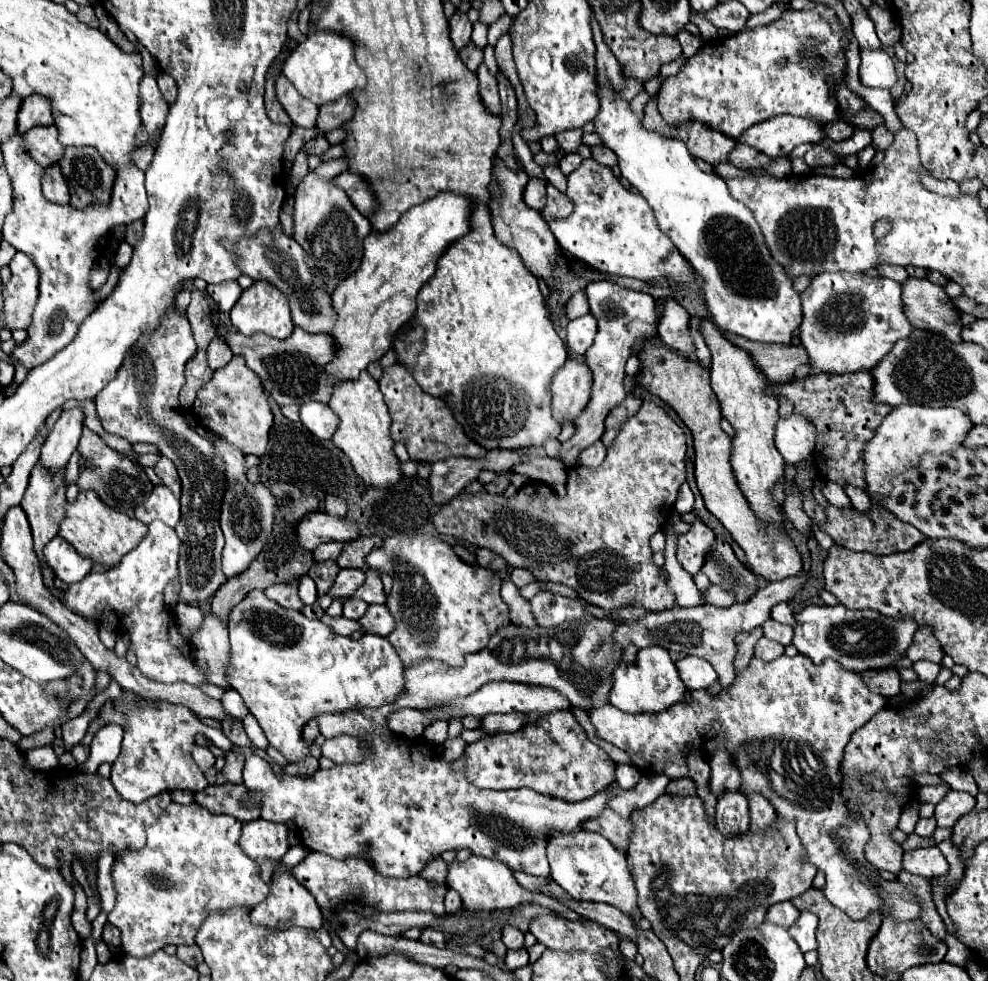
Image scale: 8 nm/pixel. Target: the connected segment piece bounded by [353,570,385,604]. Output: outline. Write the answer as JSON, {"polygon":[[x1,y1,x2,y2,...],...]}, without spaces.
{"polygon":[[369,570,369,576,365,580,363,586,359,586,353,594,353,598,359,598,359,600,365,600,367,604,377,604,377,602,385,602,385,594,383,594,383,584,381,584,381,578]]}

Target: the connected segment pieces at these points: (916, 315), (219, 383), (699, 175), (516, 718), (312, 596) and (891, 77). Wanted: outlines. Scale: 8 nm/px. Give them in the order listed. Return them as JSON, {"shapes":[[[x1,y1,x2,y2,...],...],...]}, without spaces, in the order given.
{"shapes":[[[909,278,903,282,903,304,913,328,947,336,953,344,961,342,961,314,943,286,933,284,927,278]],[[233,356,233,360,225,368,213,372,211,380,197,392,197,400,191,406,191,414,201,428,207,428,209,432,223,436,245,456,265,454,269,442,269,428,273,426,273,414,263,392,261,380,253,370,247,368,241,356]],[[599,84,597,92,601,110,593,120,595,134,617,154,621,174,645,196,655,212,659,228,673,240,679,252,693,266,695,274,703,280,707,310,713,314,717,328,755,342,791,342,793,332,801,324,801,300,793,290,793,280,787,276,787,272,783,272,779,262,771,258,771,250,763,240,763,232,753,218,753,212,729,194,723,178,717,174,705,174,695,164,695,158,691,158,687,146,681,140,665,138,653,130,647,130,637,112,631,108,631,102,611,84]],[[519,712,511,714,489,714,483,718,481,730,487,734,497,734,497,732,517,732,527,724,527,716,519,716]],[[307,574,300,578,298,590,298,594,305,605,312,605,318,597,316,584]],[[861,48,861,66,859,66,861,84,869,88,887,88,891,90,897,84,897,72,893,58,883,50]]]}

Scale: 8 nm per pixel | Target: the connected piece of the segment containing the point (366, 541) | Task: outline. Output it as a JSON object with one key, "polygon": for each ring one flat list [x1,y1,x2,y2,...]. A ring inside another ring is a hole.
{"polygon":[[369,536,369,538,357,538,357,540,351,540,345,544,341,556,337,558,337,564,341,568,365,568,365,556,381,544,381,538,379,536]]}

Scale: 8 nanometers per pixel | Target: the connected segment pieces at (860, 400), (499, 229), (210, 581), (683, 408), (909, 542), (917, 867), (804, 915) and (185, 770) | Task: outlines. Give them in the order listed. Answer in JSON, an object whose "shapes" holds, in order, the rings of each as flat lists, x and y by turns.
{"shapes":[[[869,370,855,374,825,374,817,372,809,374,807,380,787,382,779,386,771,386,769,390,777,396,783,394,795,404,795,412,807,416,817,426,817,448,815,460,819,466,819,474,825,480,837,484,853,484,857,488,865,488,863,480,863,448,867,440,875,438,875,432,883,418,893,410,887,404,879,404,873,400,875,380]],[[499,162,499,166,495,168,493,176,497,178,503,196,497,200,491,200,491,210,499,210,497,216,493,216,493,228,495,228,495,236,501,244,505,244,507,248,517,250,517,254,521,256,525,268,529,272,533,272,535,276,543,278,547,282,547,286,555,286,555,276,553,276,553,268,555,268,555,260,557,260,557,240,551,234,547,222,543,220,541,212,527,208,527,204,523,202,523,190,525,184,529,182,529,176,521,170,521,172,511,172,503,162]],[[175,302,169,306,167,316,163,316,159,328,143,336,125,356,123,366,119,368,117,376,97,394,95,404,97,404,97,414,103,424,103,430,115,436,125,438,131,444,147,442,147,444,157,444,159,452,167,458,173,460,177,466,183,492,181,492,181,520,175,526,175,532,181,540,181,552,179,552,179,580,181,580,181,602,187,604,197,604,201,600,207,600,217,592,217,588,227,580,225,574,221,572,221,550,223,550,223,532,219,528,219,508,223,502,223,492,227,490,227,474,223,468,223,458,211,448,211,442,203,436,199,436,195,430,191,430,185,424,181,406,179,406,179,390,185,382,183,370,185,364,195,356,197,346,189,328,189,320,185,314,179,314,175,310]],[[645,342,643,350,639,352,639,358,643,362,643,370,637,376,639,384,651,394,665,400,693,432,693,444,697,454,695,478,697,488,705,500,705,508,729,530,733,540,743,548,751,570,769,582,787,578,787,572,801,572,801,556,789,534,783,528,767,524,763,518,759,518,747,498,741,496,731,468,733,440,723,432,719,424,723,416,709,384,709,372,703,370,699,362,677,354,675,350,669,350,665,346,653,346,649,342]],[[829,506,825,510,827,522,821,526,825,534,833,538,837,546,845,546,855,552,871,552,871,554,895,554,895,552,907,552,921,544,925,536,911,524,901,522,897,516,893,516,889,510,881,506,871,506,867,512,857,512,853,506,849,508,835,508]],[[937,846,909,850,903,856,903,870,925,878,939,878,949,870,949,864]],[[801,912,797,922,789,928,791,936,799,944,803,952,817,950,817,940,815,940,815,930,817,930,817,916,813,912]],[[123,690,123,694,115,700,117,706,129,706,125,712,125,736,119,758,111,766,111,782,115,790,129,802,143,802,159,792,171,790,191,790,199,792,207,786,207,780,195,760,191,758,193,738,195,734,205,734,217,748,231,750,231,740,215,728,205,726,189,708,181,704,147,700,135,696,135,692]]]}

